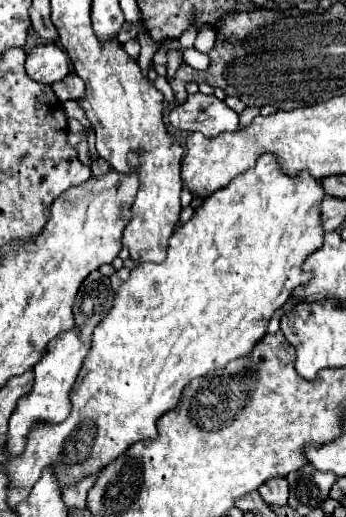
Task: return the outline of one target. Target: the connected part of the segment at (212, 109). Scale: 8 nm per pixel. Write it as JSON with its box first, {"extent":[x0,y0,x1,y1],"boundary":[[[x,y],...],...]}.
{"extent":[168,93,240,137],"boundary":[[[194,93],[186,99],[186,103],[176,105],[168,119],[176,129],[188,133],[200,131],[206,137],[216,137],[222,131],[234,131],[238,127],[240,115],[214,95]]]}

